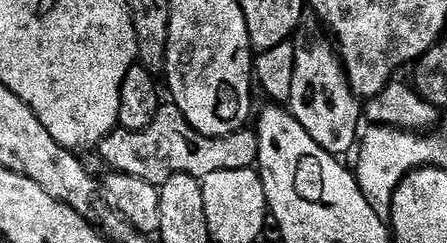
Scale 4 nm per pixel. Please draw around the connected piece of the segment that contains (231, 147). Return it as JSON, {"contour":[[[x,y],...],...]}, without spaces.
{"contour":[[[161,102],[154,121],[141,131],[117,129],[111,131],[98,145],[98,154],[113,172],[138,177],[147,183],[162,184],[175,175],[192,175],[203,181],[210,173],[226,169],[246,169],[257,166],[258,135],[255,130],[236,131],[233,135],[213,137],[198,133],[182,117],[176,104]]]}

